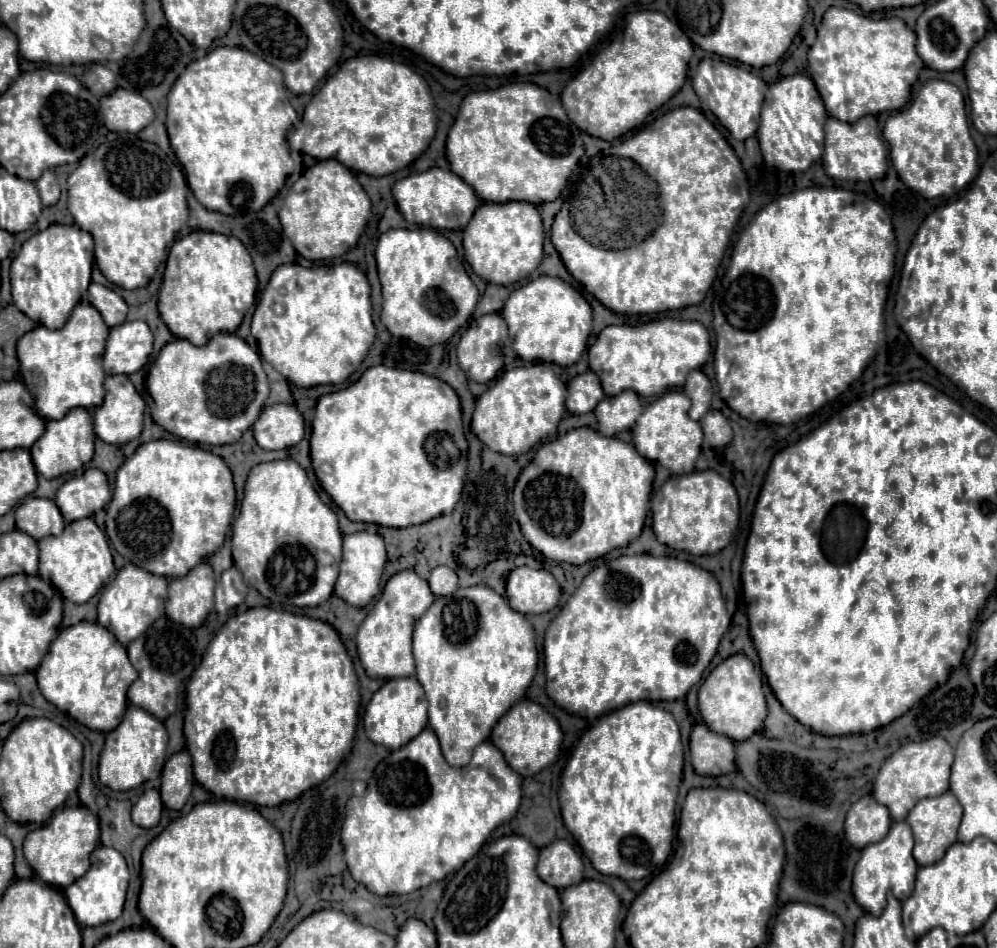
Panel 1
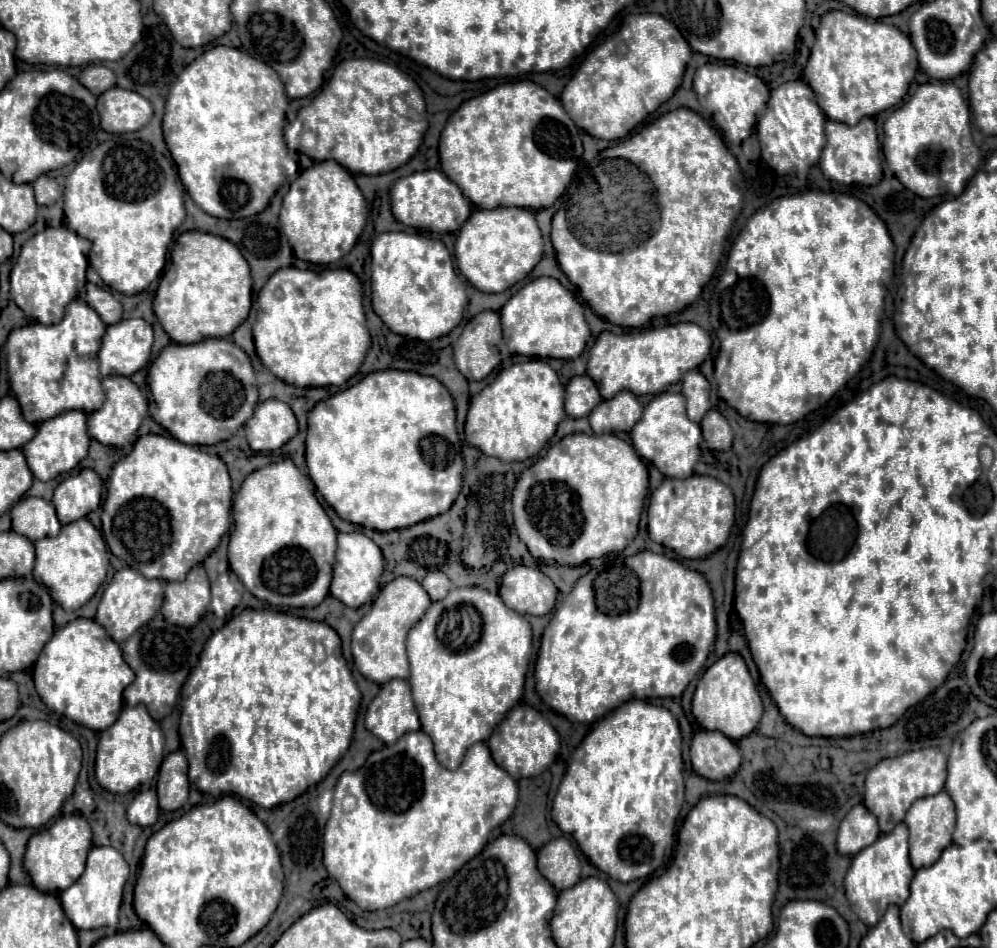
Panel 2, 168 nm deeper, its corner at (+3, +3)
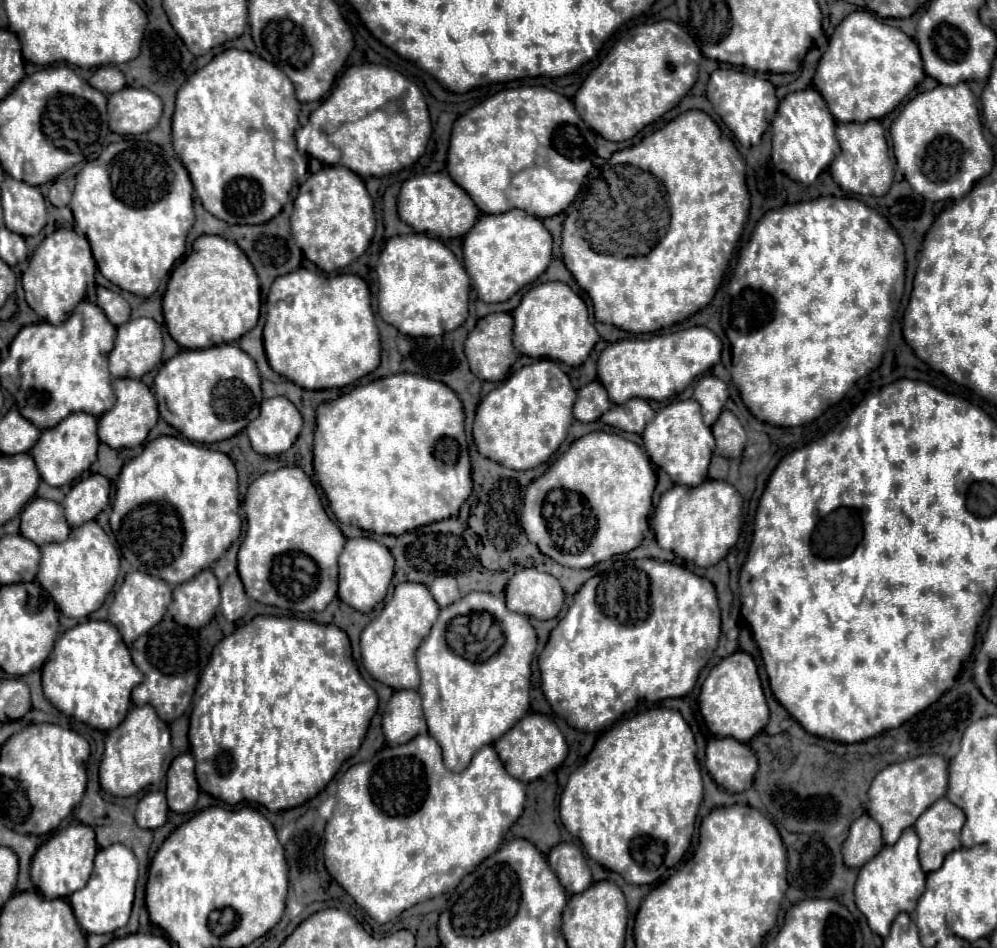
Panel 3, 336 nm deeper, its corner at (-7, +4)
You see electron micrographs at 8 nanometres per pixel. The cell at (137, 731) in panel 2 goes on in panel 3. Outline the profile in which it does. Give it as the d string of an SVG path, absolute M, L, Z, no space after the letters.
M151 705L133 707L125 721L107 733L99 779L101 787L115 797L129 797L141 789L159 783L165 776L165 758L171 752L171 734L168 725L155 713Z

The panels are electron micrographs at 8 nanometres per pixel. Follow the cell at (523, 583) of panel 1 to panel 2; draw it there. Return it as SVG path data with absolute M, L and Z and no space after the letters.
M515 566L505 572L499 586L499 596L505 606L511 606L511 610L519 614L545 616L555 606L557 588L551 578L537 568Z

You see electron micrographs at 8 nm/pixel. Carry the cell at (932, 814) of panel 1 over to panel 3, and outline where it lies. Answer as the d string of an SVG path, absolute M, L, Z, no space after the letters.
M947 797L935 801L915 823L919 835L919 861L925 873L937 871L943 859L953 849L961 847L959 831L965 823L965 813Z

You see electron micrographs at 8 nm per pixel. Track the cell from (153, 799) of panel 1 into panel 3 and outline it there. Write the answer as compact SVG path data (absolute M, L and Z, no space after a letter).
M153 791L145 793L137 805L135 821L143 829L157 829L167 821L167 799L165 793Z

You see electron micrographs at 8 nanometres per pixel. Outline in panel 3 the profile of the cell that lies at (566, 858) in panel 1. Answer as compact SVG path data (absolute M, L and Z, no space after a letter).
M575 841L555 845L547 859L569 895L581 893L581 889L587 889L591 885L591 869L581 847Z

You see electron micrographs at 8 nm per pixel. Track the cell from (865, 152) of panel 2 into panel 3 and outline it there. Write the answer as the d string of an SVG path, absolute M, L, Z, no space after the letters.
M871 119L865 123L839 123L837 141L841 153L833 159L829 167L833 181L849 193L857 195L885 195L893 184L893 163L889 159L889 147L885 141L885 131L879 121Z

